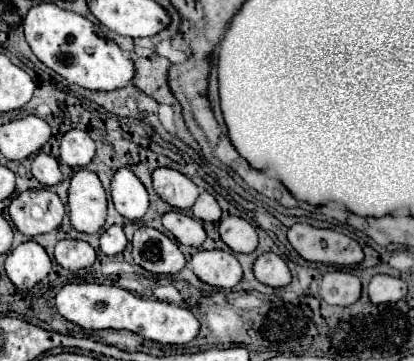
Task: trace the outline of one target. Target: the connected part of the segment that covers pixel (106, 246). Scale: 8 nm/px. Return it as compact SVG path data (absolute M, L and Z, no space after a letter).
M111 225L107 227L101 237L99 237L99 247L105 255L117 255L121 251L125 251L127 247L127 237L123 233L123 229L119 225Z

